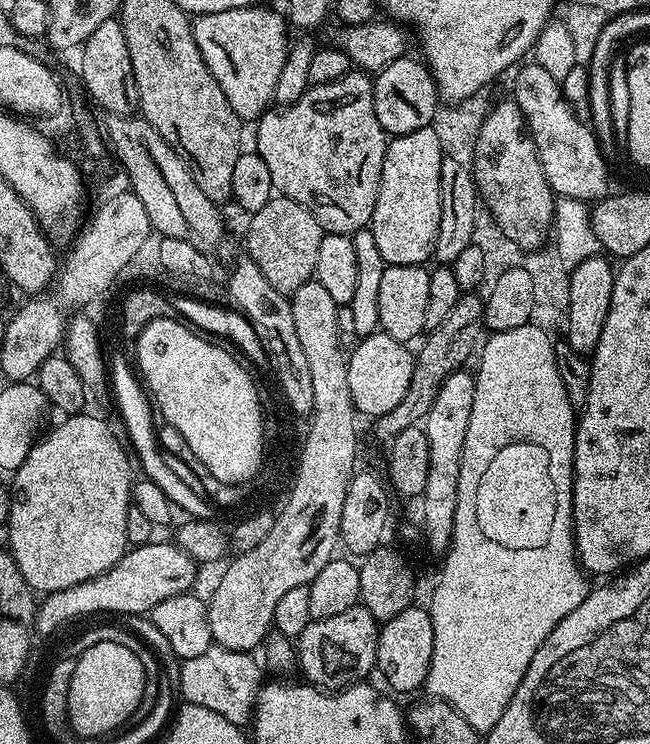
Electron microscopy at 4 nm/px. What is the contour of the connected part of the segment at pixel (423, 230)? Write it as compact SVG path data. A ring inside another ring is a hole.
M432 126L389 139L386 158L382 162L378 202L370 225L385 265L423 265L424 259L429 259L432 243L438 234L440 167L444 157Z

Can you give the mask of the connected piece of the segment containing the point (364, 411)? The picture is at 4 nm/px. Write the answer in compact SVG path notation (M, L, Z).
M379 330L365 336L347 353L350 398L361 417L375 418L394 410L410 386L414 352L405 341L390 338Z

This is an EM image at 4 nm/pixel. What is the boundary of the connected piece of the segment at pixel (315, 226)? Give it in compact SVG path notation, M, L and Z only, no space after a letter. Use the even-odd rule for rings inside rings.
M282 195L273 196L260 210L251 213L249 220L245 253L276 290L290 296L299 286L313 279L324 231L304 206Z

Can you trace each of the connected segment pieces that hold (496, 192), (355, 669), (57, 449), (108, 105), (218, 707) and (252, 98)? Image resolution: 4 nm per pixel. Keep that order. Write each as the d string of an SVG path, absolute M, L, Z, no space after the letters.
M505 98L489 107L478 132L470 167L483 207L488 208L498 226L502 226L506 238L524 250L540 248L552 232L554 193L546 182L546 174L542 174L538 150L515 100Z
M357 602L350 610L334 614L334 618L311 620L298 638L298 668L307 683L321 690L343 690L373 675L380 624Z
M72 414L48 437L33 445L26 460L14 471L10 480L12 505L8 515L6 547L29 589L36 594L47 594L78 586L90 578L98 578L114 566L130 545L126 538L126 514L134 483L128 456L112 428L100 416Z
M113 18L102 22L102 26L98 26L98 30L90 34L90 38L86 38L78 55L80 55L80 80L84 83L89 98L98 107L105 108L105 113L129 115L134 108L136 87L130 53L127 50L126 38L123 37L123 28L119 19Z
M213 644L197 658L183 661L178 676L182 700L187 704L214 710L215 713L222 714L222 718L226 718L228 722L245 727L255 713L257 694L264 682L261 665L253 658L251 653L226 650Z
M253 6L238 10L201 12L191 21L194 42L202 60L210 70L214 82L226 94L234 114L241 121L255 121L269 111L273 103L274 86L278 74L286 66L290 39L290 25L283 15L268 8Z

